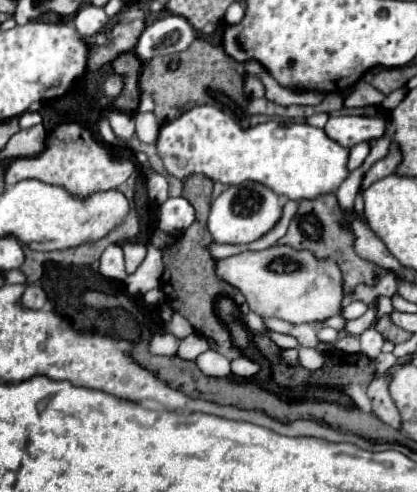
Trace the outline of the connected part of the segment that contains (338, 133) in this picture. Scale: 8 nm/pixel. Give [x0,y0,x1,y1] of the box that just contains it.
[325,116,385,148]

